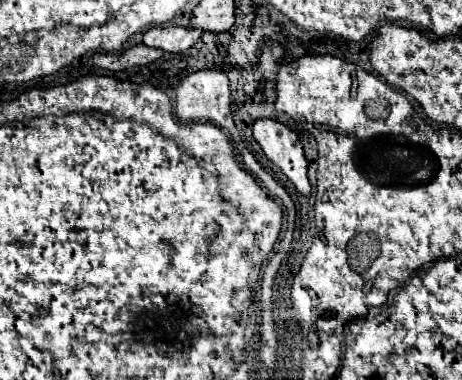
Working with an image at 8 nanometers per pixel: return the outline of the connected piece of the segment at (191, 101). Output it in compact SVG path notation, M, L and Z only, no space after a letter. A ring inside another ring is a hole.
M199 70L199 72L189 74L177 86L175 114L181 122L209 120L209 122L217 124L219 128L229 130L229 126L231 126L231 92L229 92L227 76L223 72L217 72L217 70Z

